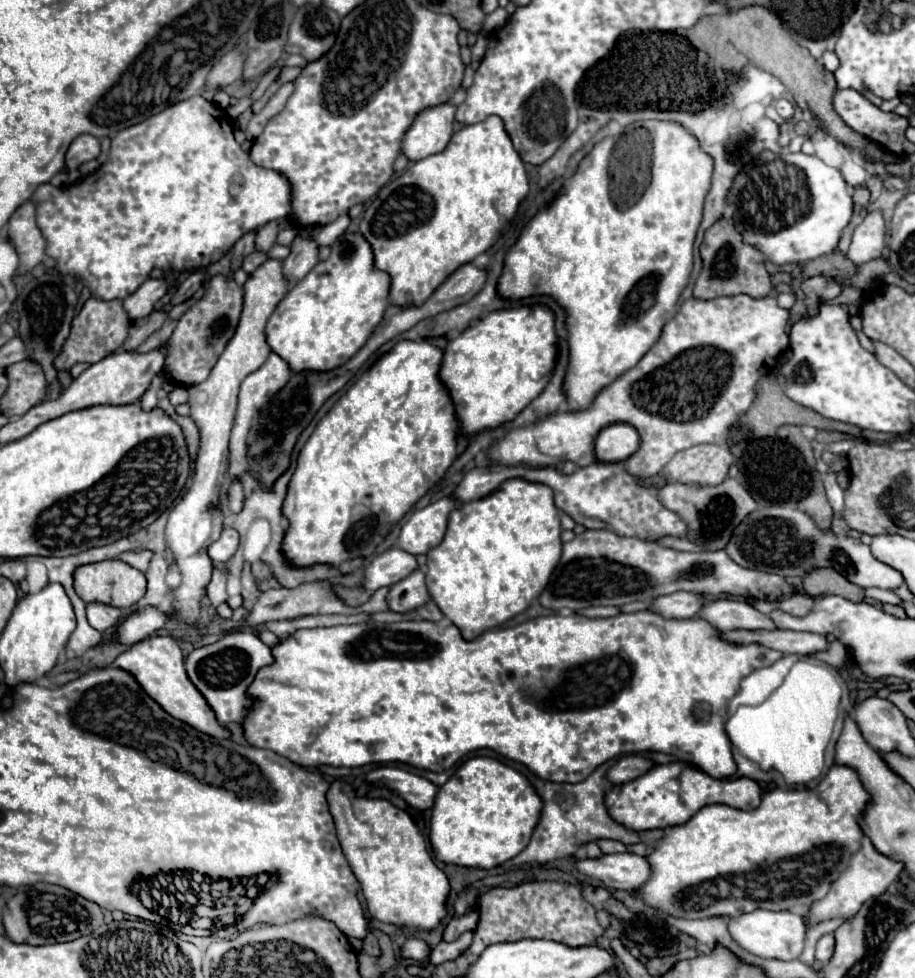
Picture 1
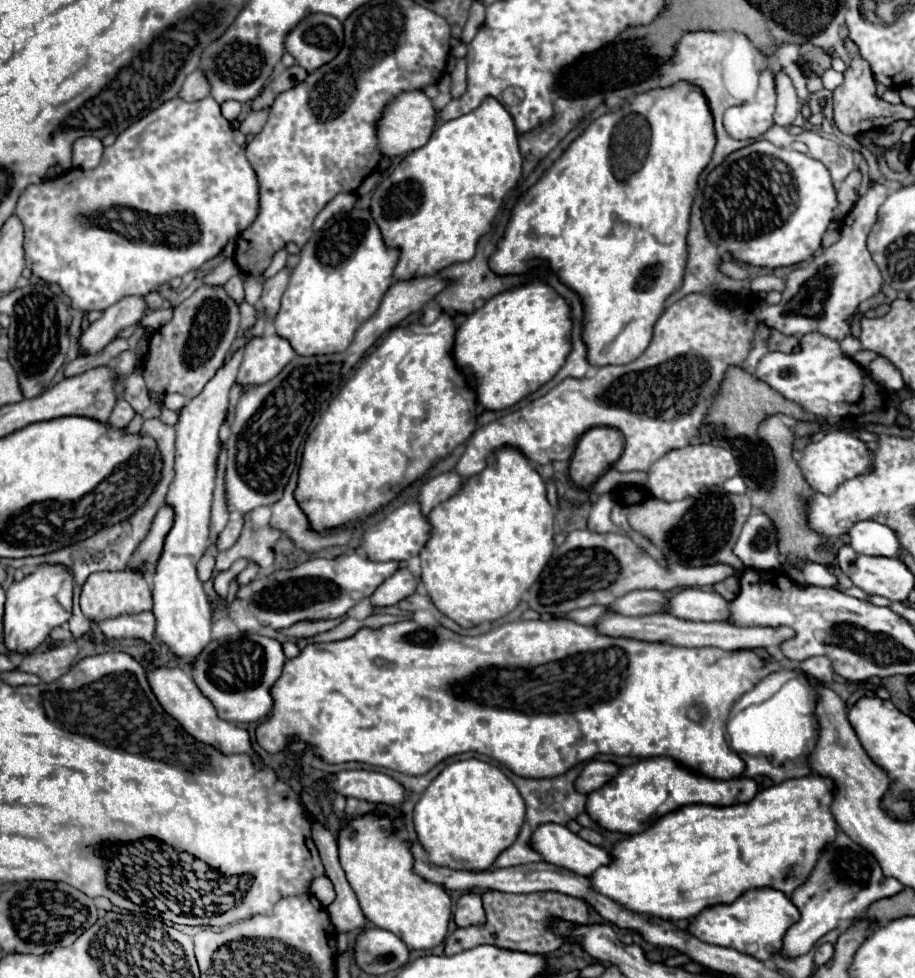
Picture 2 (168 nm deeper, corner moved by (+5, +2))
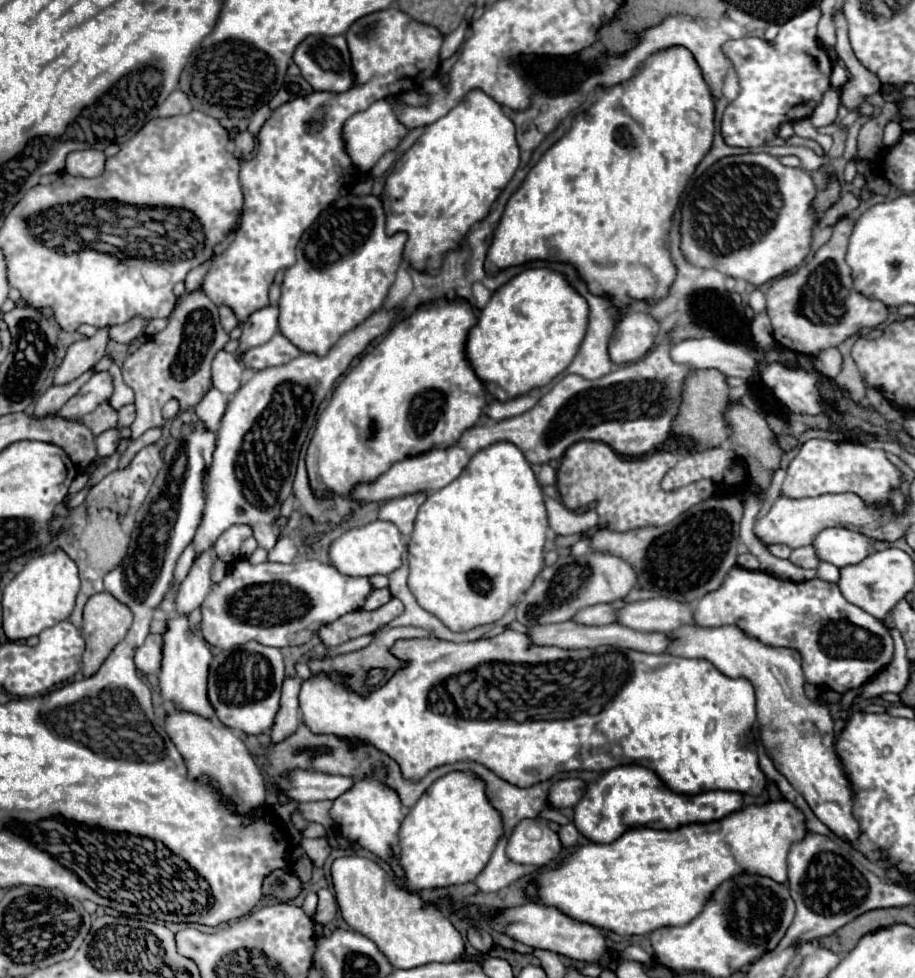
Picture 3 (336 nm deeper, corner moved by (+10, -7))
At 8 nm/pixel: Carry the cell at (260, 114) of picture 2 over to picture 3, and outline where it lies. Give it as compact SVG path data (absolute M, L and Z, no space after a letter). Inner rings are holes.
M248 131L238 133L238 137L234 139L234 143L236 143L236 155L240 155L240 157L236 157L236 159L242 161L242 159L244 159L246 155L250 155L252 149L254 149L254 135L250 135Z

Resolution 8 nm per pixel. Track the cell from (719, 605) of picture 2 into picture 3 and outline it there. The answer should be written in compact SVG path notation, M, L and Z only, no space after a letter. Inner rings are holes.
M654 597L616 609L616 623L642 633L668 633L694 623L694 617L688 605L678 605L678 601L666 597Z

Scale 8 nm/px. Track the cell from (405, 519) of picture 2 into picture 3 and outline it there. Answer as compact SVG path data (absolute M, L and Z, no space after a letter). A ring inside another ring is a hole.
M372 521L368 525L348 529L340 537L336 537L328 547L328 557L330 557L330 563L344 575L370 577L370 575L388 575L396 571L402 565L404 549L406 545L396 525L388 521Z

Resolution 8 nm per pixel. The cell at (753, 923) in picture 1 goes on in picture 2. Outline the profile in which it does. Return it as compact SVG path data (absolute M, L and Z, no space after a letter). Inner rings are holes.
M763 888L745 892L733 904L705 908L687 930L707 944L733 948L757 960L769 960L783 948L783 936L795 922L799 922L799 910L791 904L791 900L783 896L783 892Z

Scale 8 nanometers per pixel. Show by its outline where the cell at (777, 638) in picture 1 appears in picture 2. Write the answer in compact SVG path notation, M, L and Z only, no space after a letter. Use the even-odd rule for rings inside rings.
M605 614L597 622L599 632L607 636L619 636L619 638L635 638L635 640L645 640L645 642L667 642L673 646L715 646L721 650L735 650L735 648L765 648L769 650L771 646L781 646L783 642L795 638L795 630L787 626L765 626L765 628L743 628L735 626L731 622L691 622L691 620L681 620L671 614L651 614L651 616L621 616L621 614Z

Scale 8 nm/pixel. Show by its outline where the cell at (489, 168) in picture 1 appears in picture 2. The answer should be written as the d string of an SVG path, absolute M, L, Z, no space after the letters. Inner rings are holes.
M487 98L479 108L465 116L443 122L423 148L407 154L403 162L375 188L369 208L385 246L401 252L393 272L395 280L411 280L427 274L435 276L455 262L471 260L479 238L489 232L503 198L517 186L521 178L521 162L513 118L495 98Z

